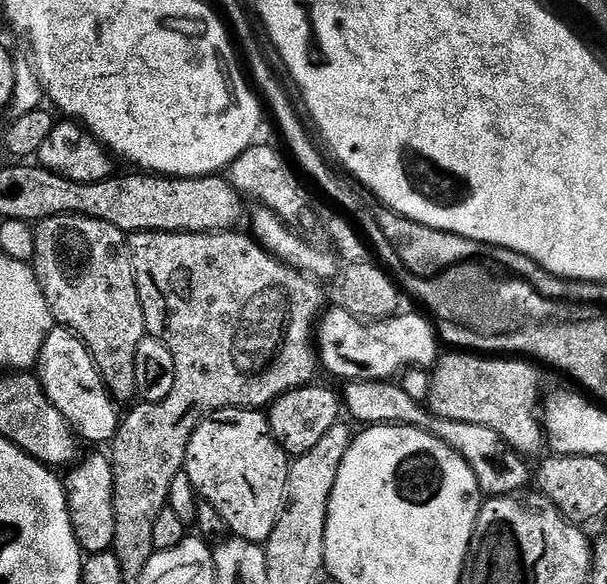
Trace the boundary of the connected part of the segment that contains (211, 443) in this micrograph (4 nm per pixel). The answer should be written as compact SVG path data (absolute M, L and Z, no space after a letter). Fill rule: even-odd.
M219 419L200 421L191 433L187 441L185 477L187 473L199 497L216 509L234 536L265 543L285 504L288 466L271 466L267 458L273 450L270 432L255 433L254 427L247 425L243 433L234 433L229 426L215 420Z

